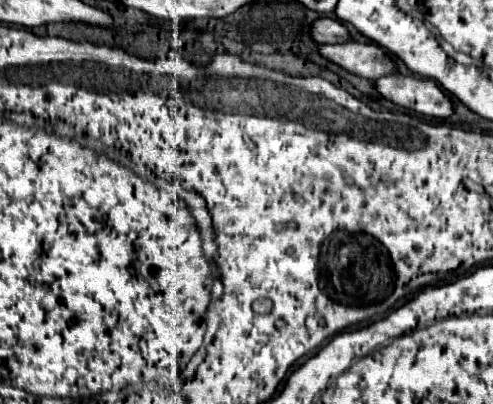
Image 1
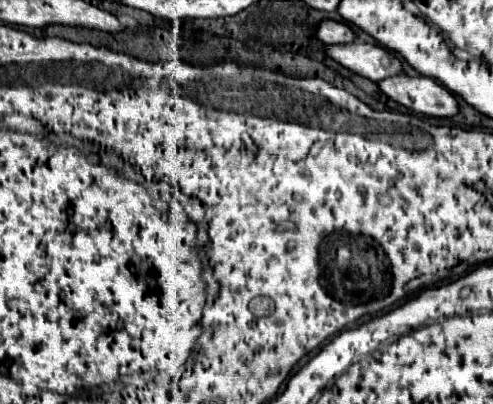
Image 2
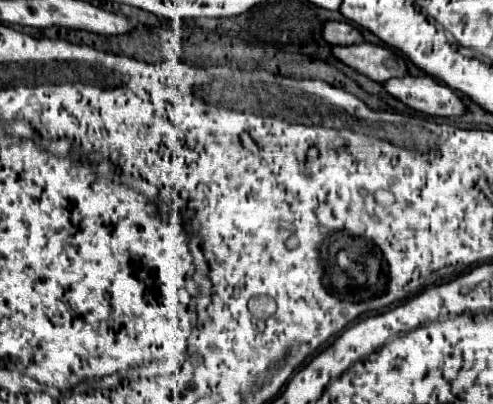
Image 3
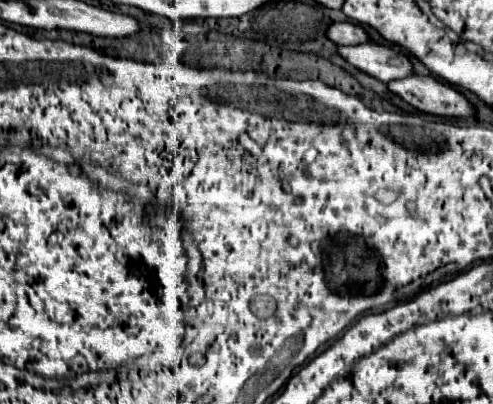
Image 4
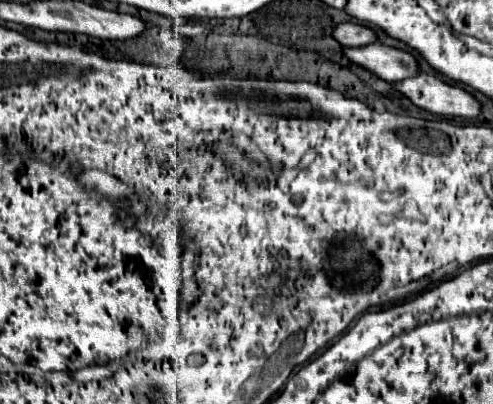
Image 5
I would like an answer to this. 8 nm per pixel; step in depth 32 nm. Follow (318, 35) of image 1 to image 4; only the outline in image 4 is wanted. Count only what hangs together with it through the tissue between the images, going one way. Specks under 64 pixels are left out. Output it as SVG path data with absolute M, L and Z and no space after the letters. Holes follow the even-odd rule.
M352 22L330 24L326 30L326 36L328 36L328 40L332 40L338 46L356 46L356 44L368 42L368 34L364 32L364 28L352 24Z

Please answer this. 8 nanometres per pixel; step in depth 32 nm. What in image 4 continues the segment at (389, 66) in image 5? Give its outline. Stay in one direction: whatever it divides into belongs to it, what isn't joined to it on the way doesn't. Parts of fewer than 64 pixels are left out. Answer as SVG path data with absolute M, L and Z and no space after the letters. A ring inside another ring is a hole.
M366 42L366 44L358 44L358 46L338 46L338 54L348 64L352 64L360 72L364 72L380 82L406 78L412 74L410 58L384 44Z

